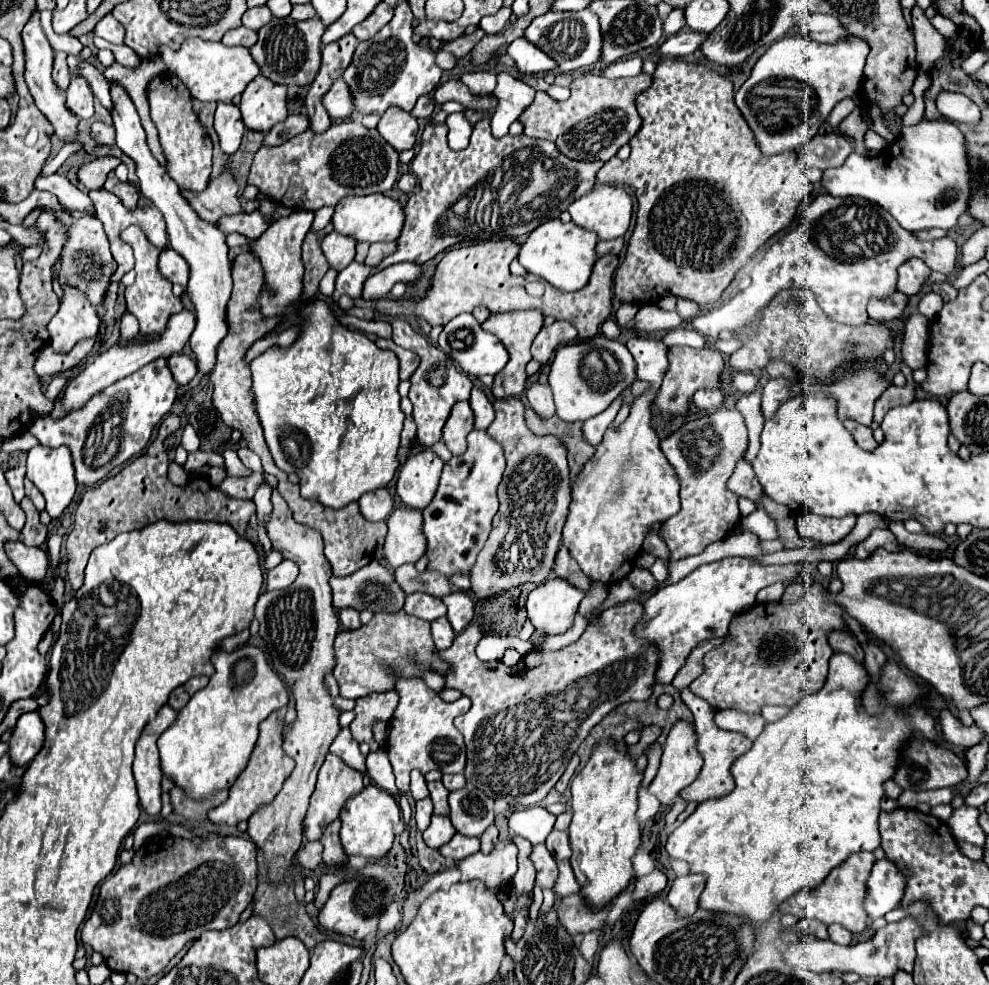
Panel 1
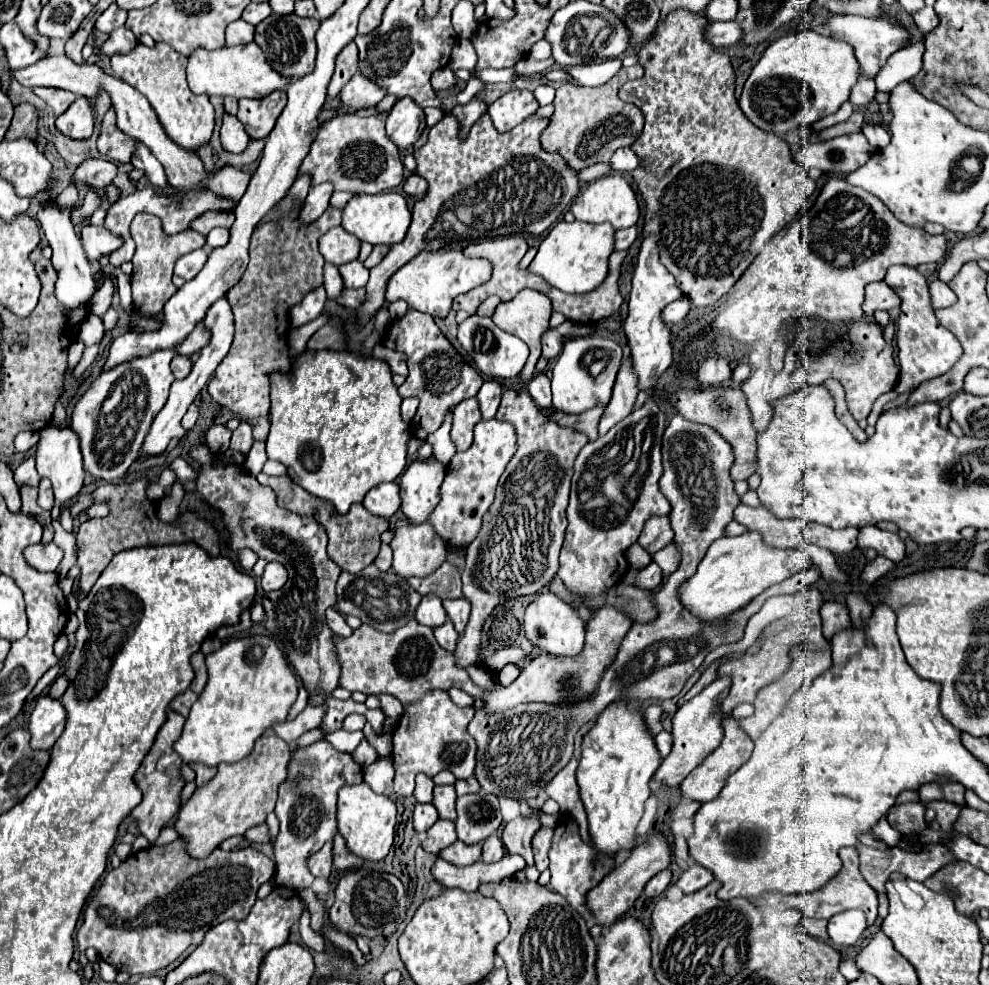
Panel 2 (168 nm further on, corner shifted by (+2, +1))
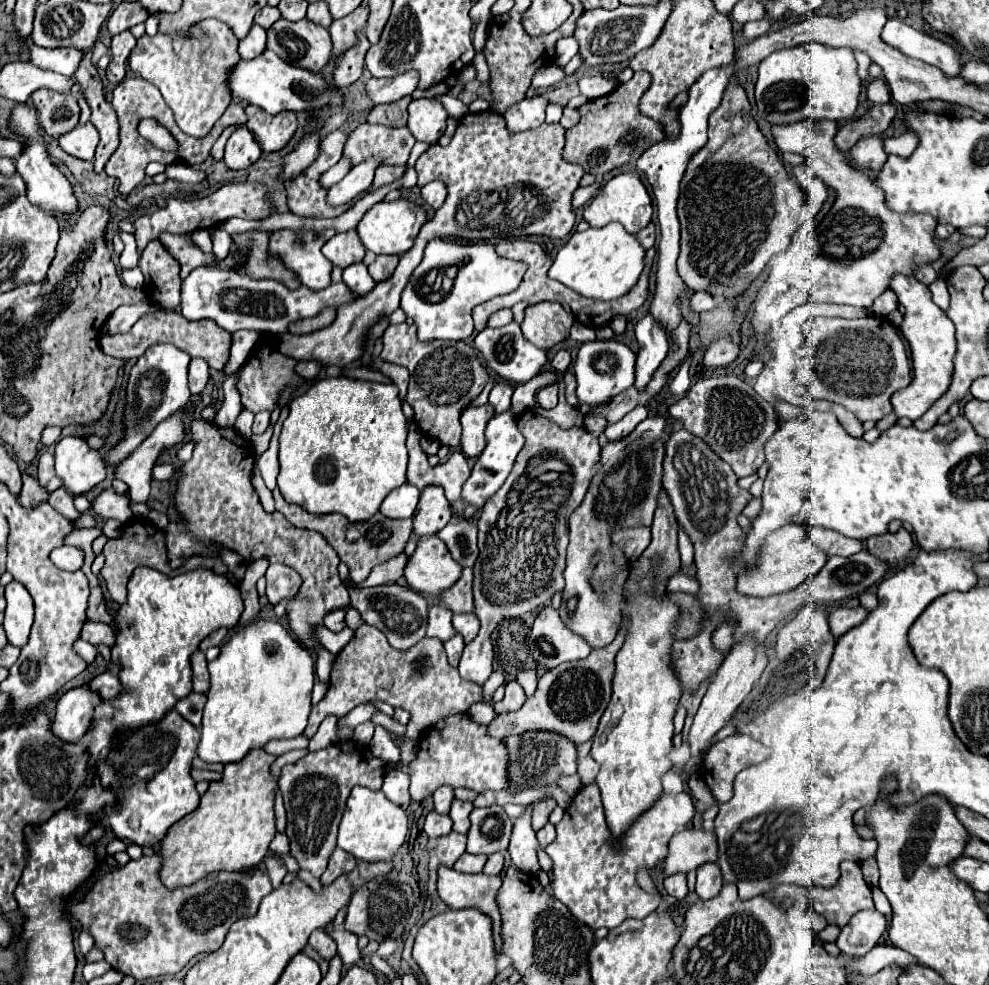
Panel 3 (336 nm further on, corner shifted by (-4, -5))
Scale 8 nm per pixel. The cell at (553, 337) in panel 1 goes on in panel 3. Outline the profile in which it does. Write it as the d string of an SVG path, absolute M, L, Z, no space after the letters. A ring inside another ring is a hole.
M561 349L553 355L551 359L551 367L557 371L557 373L565 373L569 369L569 363L571 363L571 355L567 349Z

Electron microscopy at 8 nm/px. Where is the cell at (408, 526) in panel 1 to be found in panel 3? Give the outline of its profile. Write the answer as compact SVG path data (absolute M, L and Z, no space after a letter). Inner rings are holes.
M435 535L421 537L415 553L405 567L405 579L411 589L425 595L441 595L459 579L463 567L451 559L445 543Z

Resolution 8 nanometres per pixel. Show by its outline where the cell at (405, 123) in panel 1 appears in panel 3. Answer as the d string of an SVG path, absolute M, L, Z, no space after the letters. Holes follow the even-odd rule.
M415 99L409 105L409 123L407 127L417 141L435 143L443 135L449 115L437 99Z

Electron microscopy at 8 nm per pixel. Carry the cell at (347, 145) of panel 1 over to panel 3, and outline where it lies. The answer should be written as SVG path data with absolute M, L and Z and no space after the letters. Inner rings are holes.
M359 125L347 139L345 157L351 157L353 165L379 155L389 165L407 165L409 153L415 145L415 137L409 127L385 127L385 125Z

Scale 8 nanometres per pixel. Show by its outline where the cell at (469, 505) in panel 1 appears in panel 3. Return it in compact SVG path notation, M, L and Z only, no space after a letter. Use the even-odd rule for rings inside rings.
M505 411L505 413L497 413L489 425L487 425L487 431L485 431L485 437L487 437L487 447L483 449L483 453L477 457L475 465L473 465L473 471L471 471L471 477L467 479L467 483L463 485L463 501L469 503L469 505L475 505L479 511L477 515L481 513L485 501L505 483L507 475L511 473L513 469L513 463L515 463L515 457L517 453L523 449L523 435L519 433L517 429L517 419L515 419L515 413L513 411Z

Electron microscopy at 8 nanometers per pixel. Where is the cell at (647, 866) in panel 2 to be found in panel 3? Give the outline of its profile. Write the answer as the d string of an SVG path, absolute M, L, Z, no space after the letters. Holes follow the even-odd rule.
M689 827L687 831L679 831L669 841L669 855L663 861L661 871L665 875L681 871L687 873L707 861L717 861L717 843L713 831Z

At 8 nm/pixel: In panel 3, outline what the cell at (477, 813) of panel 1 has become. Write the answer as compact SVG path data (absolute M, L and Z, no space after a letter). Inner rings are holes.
M499 805L473 809L467 839L467 853L473 855L491 855L497 851L505 851L511 839L511 819L505 809Z

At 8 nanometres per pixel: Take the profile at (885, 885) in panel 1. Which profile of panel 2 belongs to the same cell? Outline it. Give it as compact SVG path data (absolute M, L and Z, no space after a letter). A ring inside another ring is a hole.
M857 845L859 851L859 859L861 859L861 873L865 877L865 881L877 891L877 893L885 893L885 881L889 881L889 877L893 873L901 873L907 879L915 879L915 881L925 881L929 875L933 875L937 869L941 869L947 863L953 863L955 857L943 847L943 845L925 845L923 851L913 853L913 851L903 851L901 847L891 847L891 849L871 849L865 845Z

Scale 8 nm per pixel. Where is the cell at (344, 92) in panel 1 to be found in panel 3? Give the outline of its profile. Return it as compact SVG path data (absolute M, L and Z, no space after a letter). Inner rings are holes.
M407 71L403 75L391 77L391 79L369 79L367 93L377 105L379 103L393 103L405 95L411 95L417 89L417 85L419 85L419 73Z

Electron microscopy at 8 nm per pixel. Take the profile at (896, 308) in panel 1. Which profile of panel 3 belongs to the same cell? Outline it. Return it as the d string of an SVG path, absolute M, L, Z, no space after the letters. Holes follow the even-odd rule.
M887 289L887 291L883 291L883 293L873 301L873 305L869 307L869 313L871 313L871 315L885 317L885 315L889 315L891 311L895 311L897 307L899 307L899 301L897 301L895 293Z

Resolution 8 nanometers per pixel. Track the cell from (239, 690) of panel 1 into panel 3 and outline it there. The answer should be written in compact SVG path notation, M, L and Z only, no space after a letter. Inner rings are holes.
M257 621L237 631L223 647L217 659L209 663L211 689L203 711L201 743L197 755L207 763L235 763L247 751L263 747L271 739L289 739L305 731L311 713L311 691L315 685L315 657L305 645L279 621Z

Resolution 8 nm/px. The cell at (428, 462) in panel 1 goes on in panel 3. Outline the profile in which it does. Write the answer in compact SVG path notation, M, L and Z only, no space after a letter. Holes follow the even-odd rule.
M431 485L425 487L417 505L417 511L413 515L413 525L415 525L415 533L419 537L427 537L437 533L439 529L443 529L451 519L451 507L449 501L445 497L445 493L441 491L441 487Z

